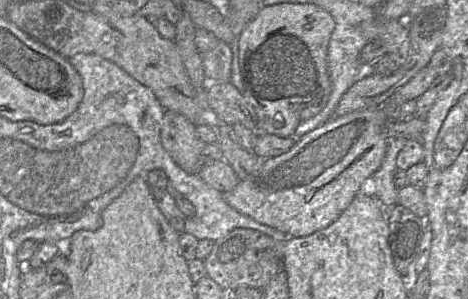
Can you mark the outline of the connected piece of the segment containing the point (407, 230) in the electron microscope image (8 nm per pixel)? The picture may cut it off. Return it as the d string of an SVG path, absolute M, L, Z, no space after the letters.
M401 205L384 207L389 227L388 243L396 270L408 280L415 274L419 250L426 229L426 222Z

